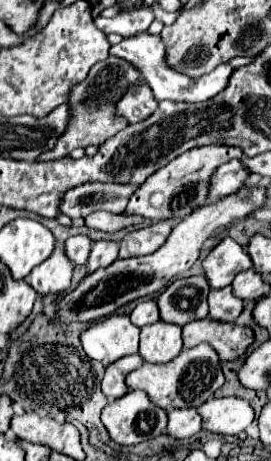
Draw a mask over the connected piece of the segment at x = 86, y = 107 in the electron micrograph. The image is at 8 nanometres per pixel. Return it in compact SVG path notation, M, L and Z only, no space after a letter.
M108 57L108 61L100 61L96 63L86 81L82 81L80 85L76 85L70 93L70 123L68 129L64 131L64 135L58 139L58 145L54 147L54 151L42 153L38 157L38 161L54 161L54 159L62 159L66 157L70 151L74 151L76 147L86 149L88 145L102 145L108 137L116 135L120 129L124 129L128 123L122 117L114 117L116 111L116 101L130 89L130 85L134 85L136 81L140 81L140 71L134 69L130 63L118 59L118 57Z

